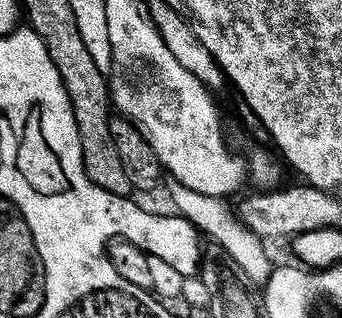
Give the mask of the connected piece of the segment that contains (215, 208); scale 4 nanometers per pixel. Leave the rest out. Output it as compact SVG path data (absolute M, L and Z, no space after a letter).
M174 181L160 183L152 189L134 190L129 200L136 203L142 211L142 215L150 213L157 215L161 221L165 221L171 216L181 215L188 219L195 228L198 228L204 236L216 239L220 243L222 254L231 259L245 273L252 277L267 275L271 271L271 263L267 260L267 251L263 248L264 240L256 236L249 228L244 227L238 215L233 210L232 204L227 204L228 200L221 195L202 195L185 185Z

